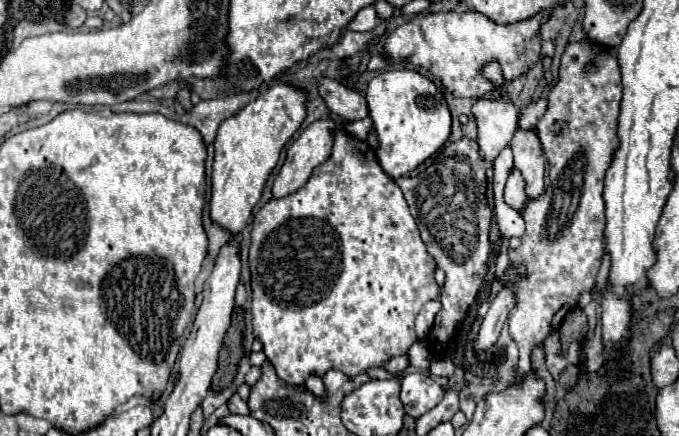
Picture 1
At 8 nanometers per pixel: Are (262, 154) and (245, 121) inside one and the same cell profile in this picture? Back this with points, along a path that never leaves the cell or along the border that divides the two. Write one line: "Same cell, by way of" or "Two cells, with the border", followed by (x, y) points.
Same cell, by way of (256, 145)

